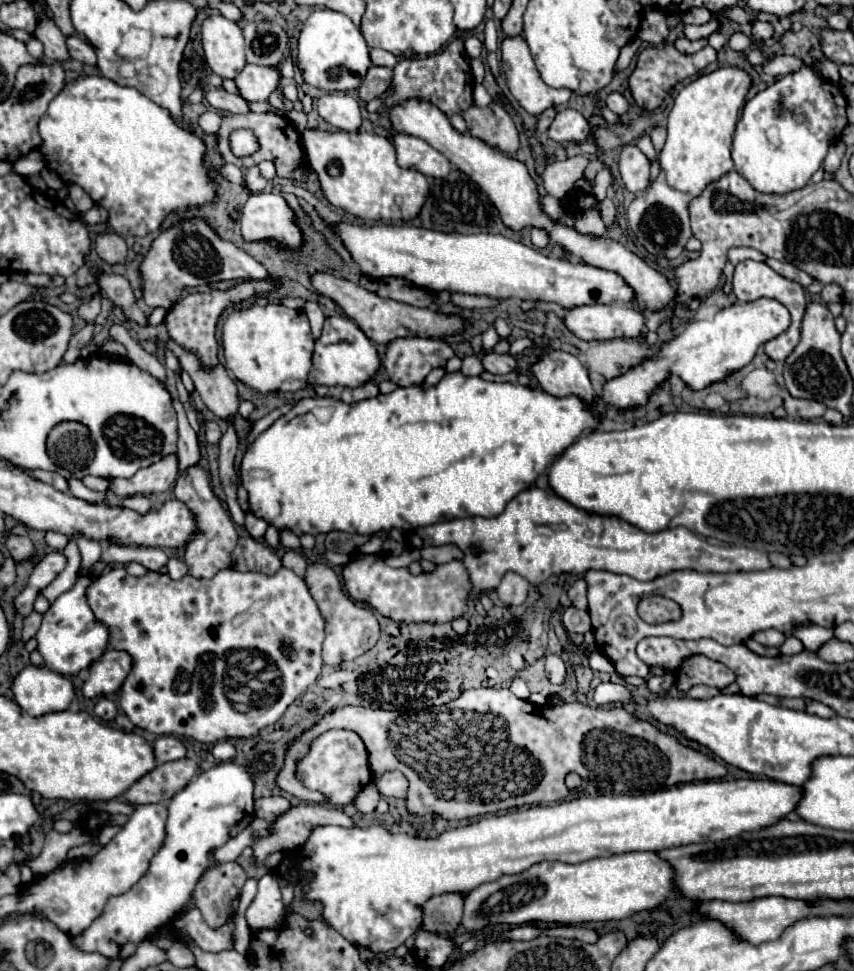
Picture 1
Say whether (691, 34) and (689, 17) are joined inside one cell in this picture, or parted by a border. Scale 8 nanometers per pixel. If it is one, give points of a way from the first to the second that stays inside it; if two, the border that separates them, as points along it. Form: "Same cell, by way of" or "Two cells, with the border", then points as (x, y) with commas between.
Two cells, with the border (685, 25), (701, 26), (707, 24), (714, 16)

